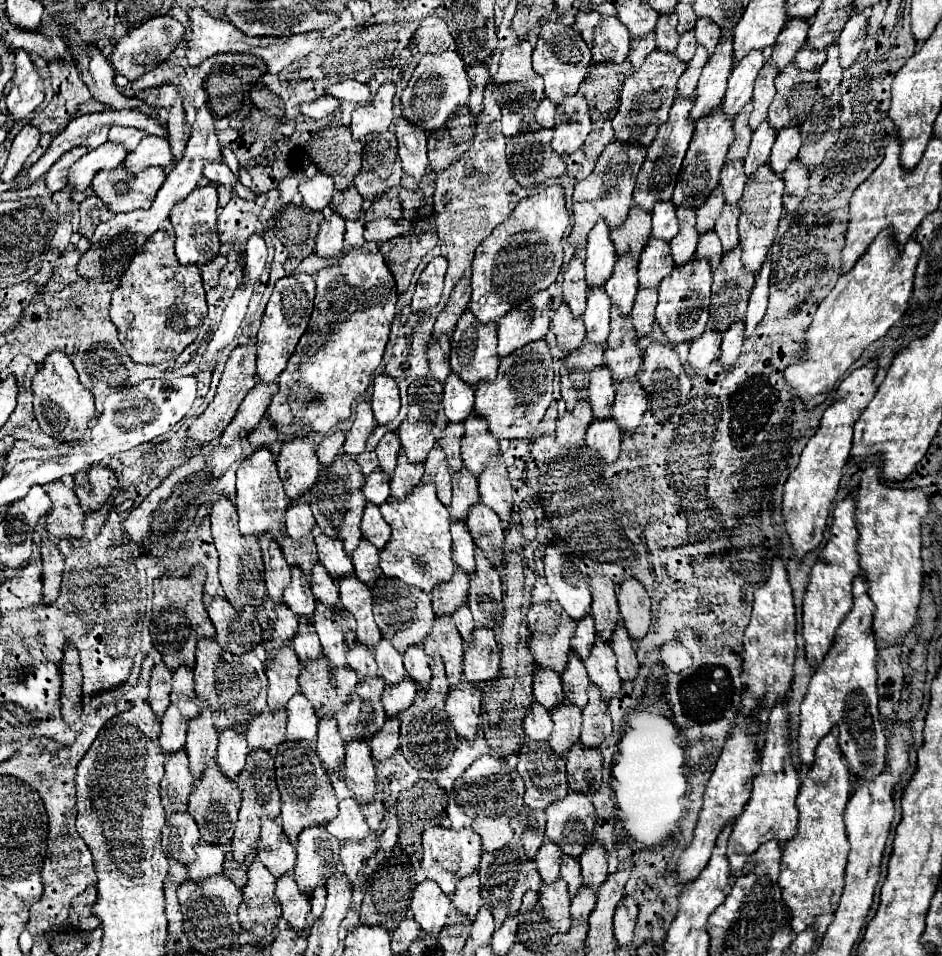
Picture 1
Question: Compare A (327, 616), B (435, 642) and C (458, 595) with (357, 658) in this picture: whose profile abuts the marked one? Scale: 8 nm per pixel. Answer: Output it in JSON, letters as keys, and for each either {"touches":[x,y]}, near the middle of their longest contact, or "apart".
{"A":{"touches":[346,654]},"B":"apart","C":"apart"}

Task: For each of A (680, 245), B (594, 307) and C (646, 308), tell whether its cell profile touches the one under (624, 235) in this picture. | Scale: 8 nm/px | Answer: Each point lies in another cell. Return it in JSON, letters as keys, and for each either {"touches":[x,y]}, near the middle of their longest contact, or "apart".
{"A":"apart","B":"apart","C":"apart"}

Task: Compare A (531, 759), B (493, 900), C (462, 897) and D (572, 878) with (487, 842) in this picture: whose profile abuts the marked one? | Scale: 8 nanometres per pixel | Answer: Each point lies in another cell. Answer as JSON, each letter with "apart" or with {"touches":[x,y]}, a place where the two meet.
{"A":{"touches":[523,783]},"B":{"touches":[495,849]},"C":"apart","D":"apart"}

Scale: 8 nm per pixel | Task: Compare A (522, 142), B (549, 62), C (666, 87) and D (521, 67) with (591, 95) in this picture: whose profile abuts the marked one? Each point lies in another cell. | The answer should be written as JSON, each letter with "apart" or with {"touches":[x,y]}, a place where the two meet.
{"A":"apart","B":{"touches":[585,77]},"C":{"touches":[624,80]},"D":"apart"}

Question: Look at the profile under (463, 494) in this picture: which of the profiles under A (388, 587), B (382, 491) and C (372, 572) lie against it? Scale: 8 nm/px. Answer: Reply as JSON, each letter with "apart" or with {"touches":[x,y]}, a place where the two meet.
{"A":"apart","B":"apart","C":"apart"}

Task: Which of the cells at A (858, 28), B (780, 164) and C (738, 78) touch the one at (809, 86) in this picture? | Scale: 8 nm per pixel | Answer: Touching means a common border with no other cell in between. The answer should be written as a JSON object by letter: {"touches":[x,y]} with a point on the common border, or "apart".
{"A":"apart","B":{"touches":[787,126]},"C":"apart"}

